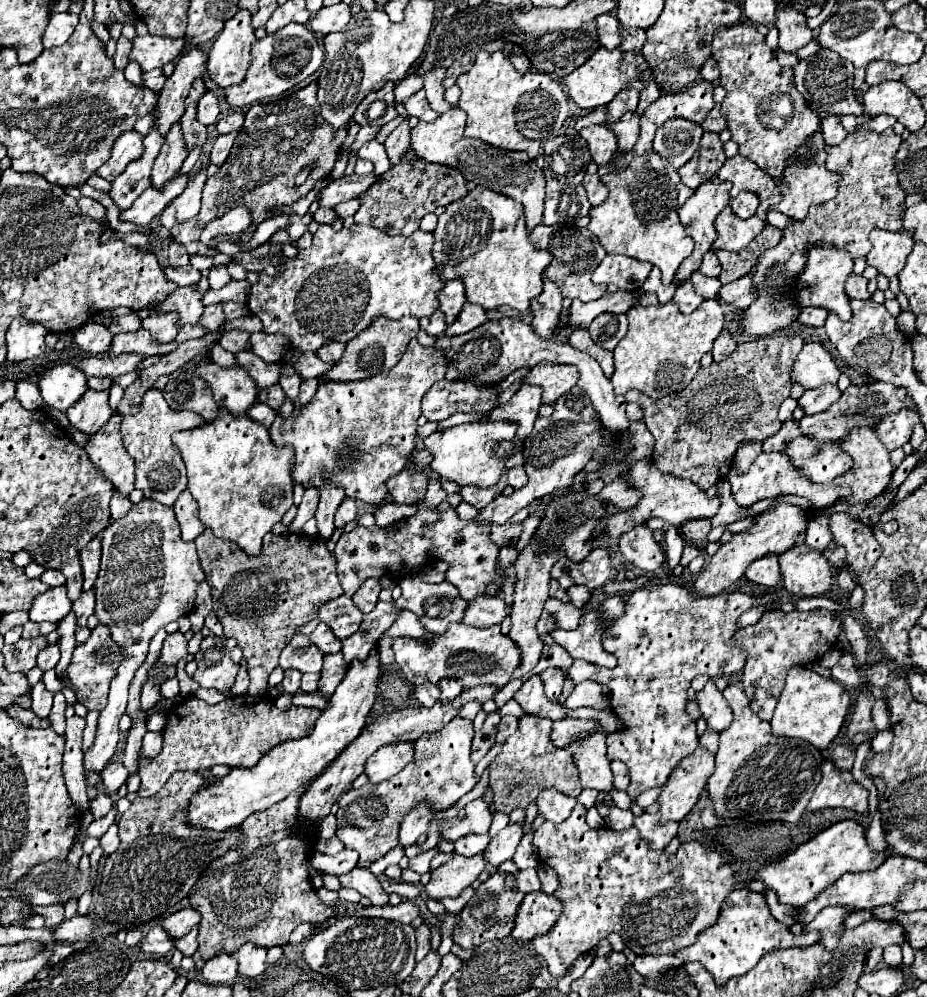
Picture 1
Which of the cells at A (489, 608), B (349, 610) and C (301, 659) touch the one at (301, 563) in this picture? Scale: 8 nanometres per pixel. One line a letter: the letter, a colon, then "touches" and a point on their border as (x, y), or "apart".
A: apart
B: touches (326, 601)
C: touches (284, 647)

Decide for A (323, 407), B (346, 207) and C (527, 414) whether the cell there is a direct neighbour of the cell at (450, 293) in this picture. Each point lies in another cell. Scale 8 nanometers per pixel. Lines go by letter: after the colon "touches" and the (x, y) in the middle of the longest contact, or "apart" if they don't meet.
A: apart
B: apart
C: apart

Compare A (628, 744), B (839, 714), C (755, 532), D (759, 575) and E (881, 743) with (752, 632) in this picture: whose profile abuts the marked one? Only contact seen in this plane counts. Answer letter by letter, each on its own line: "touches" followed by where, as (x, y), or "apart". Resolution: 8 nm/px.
A: touches (739, 649)
B: touches (782, 688)
C: apart
D: apart
E: apart

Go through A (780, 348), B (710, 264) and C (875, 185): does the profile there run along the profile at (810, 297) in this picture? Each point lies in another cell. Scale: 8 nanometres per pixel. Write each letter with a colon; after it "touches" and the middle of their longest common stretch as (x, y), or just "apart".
A: apart
B: apart
C: touches (821, 247)

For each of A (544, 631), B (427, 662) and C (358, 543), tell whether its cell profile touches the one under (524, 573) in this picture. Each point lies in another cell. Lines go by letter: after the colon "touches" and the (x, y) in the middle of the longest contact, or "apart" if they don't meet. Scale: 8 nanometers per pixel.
A: touches (537, 632)
B: touches (514, 670)
C: touches (515, 574)

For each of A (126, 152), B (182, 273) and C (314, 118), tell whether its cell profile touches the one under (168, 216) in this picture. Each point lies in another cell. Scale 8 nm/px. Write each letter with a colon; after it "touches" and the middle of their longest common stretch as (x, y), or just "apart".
A: apart
B: apart
C: touches (198, 211)

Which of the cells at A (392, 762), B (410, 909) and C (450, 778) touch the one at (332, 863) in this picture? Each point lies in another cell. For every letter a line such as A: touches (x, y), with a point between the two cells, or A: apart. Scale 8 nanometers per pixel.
A: apart
B: apart
C: touches (354, 850)

